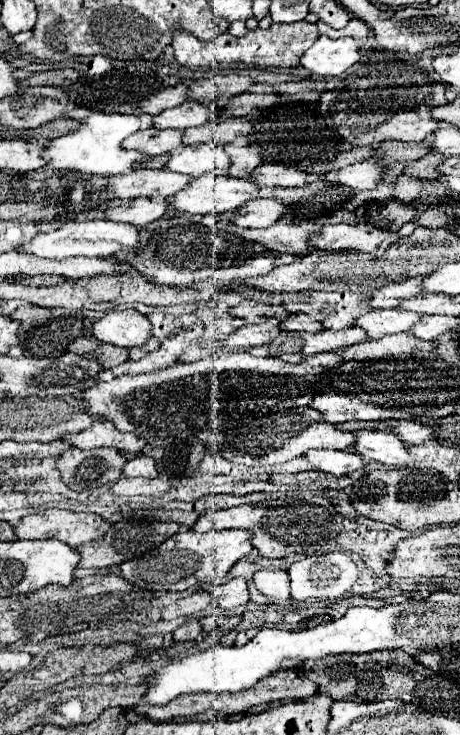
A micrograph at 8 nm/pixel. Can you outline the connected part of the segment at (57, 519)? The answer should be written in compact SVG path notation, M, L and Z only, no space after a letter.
M45 509L39 513L25 515L15 525L17 539L59 539L69 547L77 547L105 535L111 527L103 517L95 513L73 513L63 509Z

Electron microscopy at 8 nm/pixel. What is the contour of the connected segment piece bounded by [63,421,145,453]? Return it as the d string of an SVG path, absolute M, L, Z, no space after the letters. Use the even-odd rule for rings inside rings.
M95 421L91 427L79 431L79 433L69 433L63 437L67 443L71 443L77 449L97 449L97 447L115 447L119 451L129 451L129 453L141 453L145 441L123 431L115 431L109 423Z

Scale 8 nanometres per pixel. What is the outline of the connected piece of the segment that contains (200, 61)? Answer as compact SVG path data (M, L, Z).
M297 21L297 23L273 23L271 29L263 31L249 31L245 37L235 39L229 33L219 35L213 43L201 43L193 35L179 33L175 35L171 47L175 49L175 57L181 65L185 67L215 67L217 63L231 65L231 63L243 63L249 67L261 67L261 69L271 69L271 67L297 67L301 55L319 39L317 25L307 23L307 21Z

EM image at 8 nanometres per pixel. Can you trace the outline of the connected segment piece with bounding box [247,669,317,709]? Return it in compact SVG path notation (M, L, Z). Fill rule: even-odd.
M275 671L247 689L247 709L277 699L307 699L315 693L317 685L307 677L301 677L299 671Z

